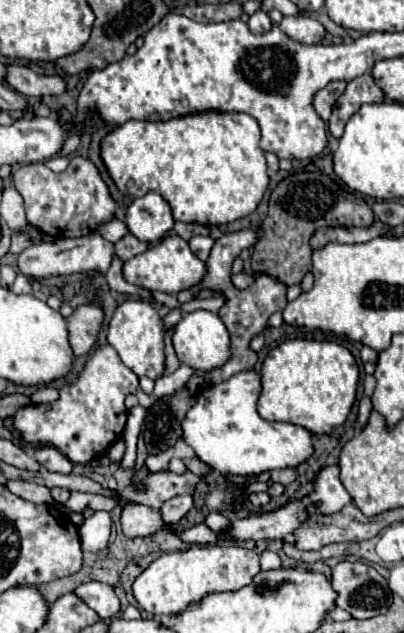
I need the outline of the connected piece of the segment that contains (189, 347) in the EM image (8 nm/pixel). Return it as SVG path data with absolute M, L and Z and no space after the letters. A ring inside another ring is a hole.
M195 310L185 314L173 330L173 346L177 352L179 362L189 364L195 370L209 372L217 366L223 366L229 358L229 334L225 324L221 322L219 314L209 310Z

